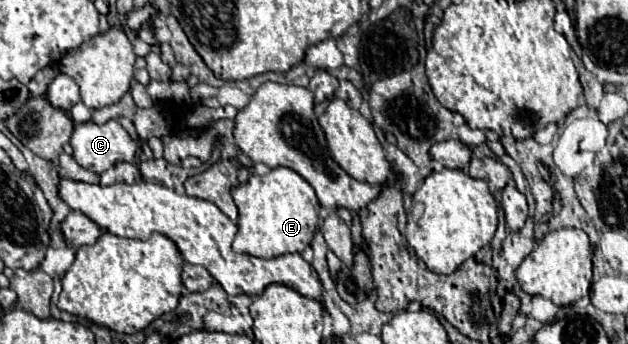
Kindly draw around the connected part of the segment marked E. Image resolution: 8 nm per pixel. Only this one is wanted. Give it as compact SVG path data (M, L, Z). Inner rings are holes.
M272 168L268 174L252 174L246 184L232 190L238 206L238 234L232 242L236 252L246 252L258 258L274 258L288 252L302 252L318 228L318 198L314 188L292 168Z

